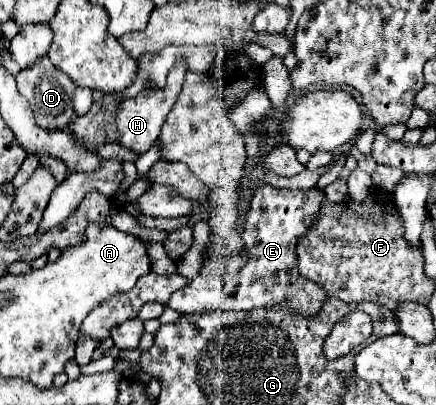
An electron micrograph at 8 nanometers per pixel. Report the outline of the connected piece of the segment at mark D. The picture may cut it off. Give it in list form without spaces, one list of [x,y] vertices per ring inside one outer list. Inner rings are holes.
[[[47,56],[37,60],[31,68],[19,72],[17,88],[19,88],[19,94],[29,102],[29,108],[33,110],[35,120],[37,120],[37,124],[41,128],[63,130],[63,128],[67,128],[75,120],[73,92],[75,92],[77,84],[73,80],[69,80],[59,68],[55,68]]]

